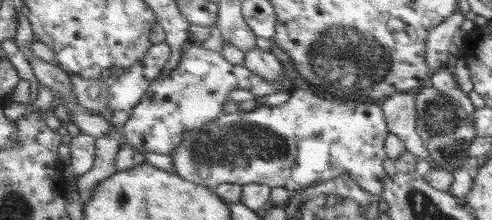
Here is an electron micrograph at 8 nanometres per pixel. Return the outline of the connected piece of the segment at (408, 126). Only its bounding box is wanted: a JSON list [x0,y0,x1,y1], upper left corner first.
[382,92,432,164]

